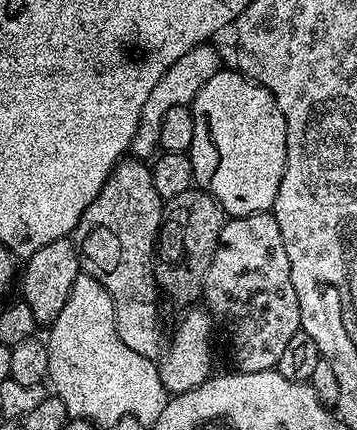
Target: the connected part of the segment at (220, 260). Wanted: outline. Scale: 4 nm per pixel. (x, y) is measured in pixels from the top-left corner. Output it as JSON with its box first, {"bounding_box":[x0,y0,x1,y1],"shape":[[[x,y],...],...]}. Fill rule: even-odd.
{"bounding_box":[202,214,299,373],"shape":[[[274,214],[241,215],[226,220],[221,229],[217,253],[213,253],[213,265],[203,282],[202,302],[212,320],[231,334],[231,355],[240,371],[261,373],[278,368],[281,352],[299,325],[297,293],[293,289],[293,277],[289,269],[289,253],[285,253],[285,241],[281,241],[281,229]]]}

